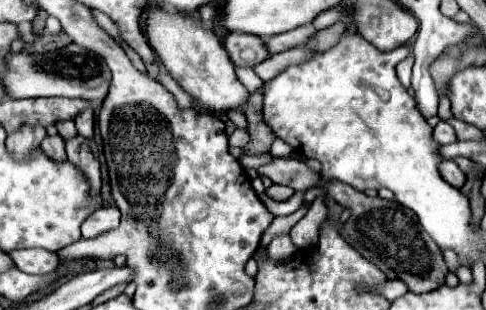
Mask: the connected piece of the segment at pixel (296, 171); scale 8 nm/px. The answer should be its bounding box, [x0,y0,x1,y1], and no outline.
[259,158,319,190]

